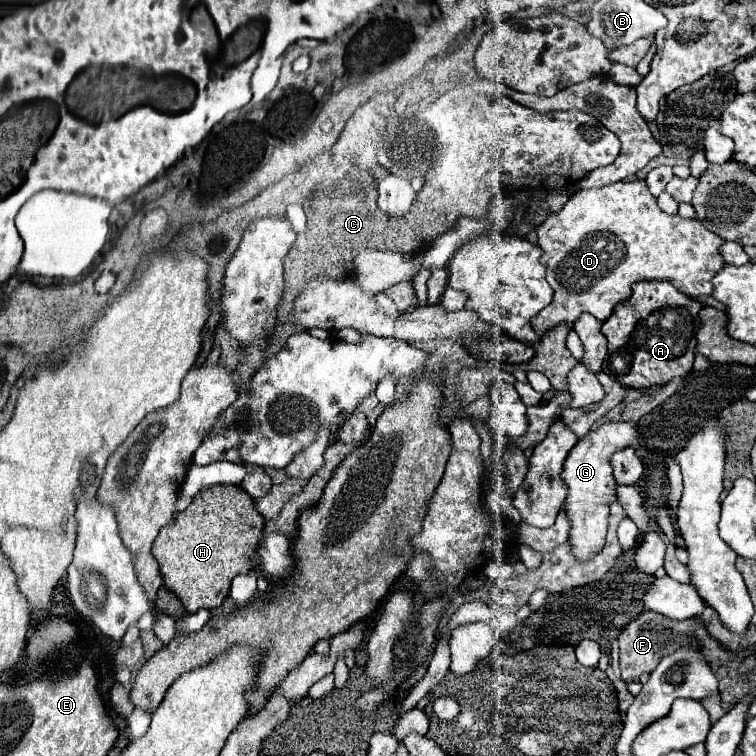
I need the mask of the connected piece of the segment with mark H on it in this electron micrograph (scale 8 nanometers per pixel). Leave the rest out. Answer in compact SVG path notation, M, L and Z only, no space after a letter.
M241 487L203 489L185 511L177 513L175 523L165 525L155 539L153 553L159 561L165 587L183 601L189 613L219 607L229 595L233 577L251 571L251 557L263 527L265 519L255 509L253 497Z

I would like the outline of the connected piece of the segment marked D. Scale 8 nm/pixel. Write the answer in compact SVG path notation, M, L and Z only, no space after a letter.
M619 181L599 189L579 189L569 197L561 211L547 217L535 233L537 245L543 249L547 281L553 289L551 305L531 321L533 331L541 337L559 323L573 325L581 313L591 313L595 319L605 321L613 307L631 295L631 285L637 281L673 281L673 285L679 285L679 289L689 297L711 295L711 279L719 269L723 269L723 259L719 259L719 245L723 239L709 233L697 219L663 213L645 181Z

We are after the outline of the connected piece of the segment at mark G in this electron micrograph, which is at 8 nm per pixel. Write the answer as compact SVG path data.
M607 423L595 431L589 431L569 453L565 461L565 469L561 473L563 483L567 485L567 499L565 499L565 515L571 523L569 531L569 545L571 553L579 561L589 561L595 557L605 545L607 533L607 517L609 505L615 501L615 479L611 473L611 453L627 445L637 445L637 427L635 423Z

